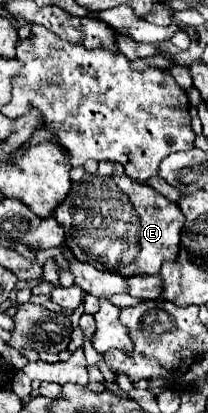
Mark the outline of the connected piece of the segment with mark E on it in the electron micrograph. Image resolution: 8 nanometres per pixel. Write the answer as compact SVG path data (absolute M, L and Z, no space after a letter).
M101 161L93 175L85 175L81 181L73 183L65 203L55 209L55 219L65 229L65 245L79 261L107 269L111 273L123 273L123 277L157 275L163 261L175 261L179 255L181 229L185 223L185 217L175 203L165 199L153 187L127 177L123 165L115 161Z

